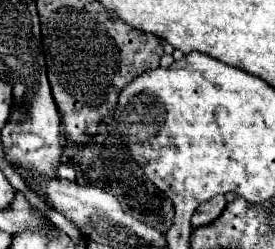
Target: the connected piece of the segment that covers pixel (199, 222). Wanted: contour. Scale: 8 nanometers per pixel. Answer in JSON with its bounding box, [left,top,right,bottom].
[192,196,226,228]

